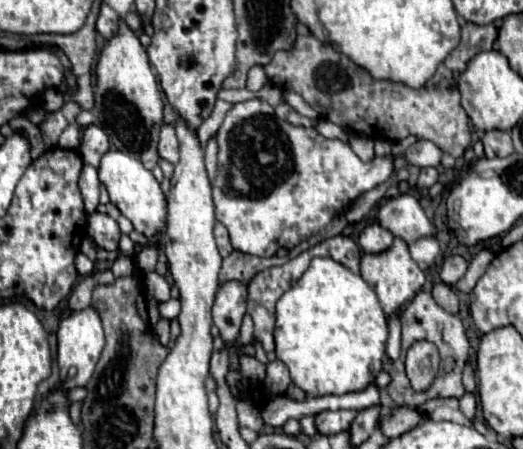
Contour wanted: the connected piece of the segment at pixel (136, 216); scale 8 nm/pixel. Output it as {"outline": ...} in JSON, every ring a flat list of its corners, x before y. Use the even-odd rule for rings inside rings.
{"outline":[[108,150,98,168,98,178,106,186,110,194,110,202,134,224,134,228,144,234,146,238,154,236,156,232,166,228,166,198,160,190,160,184,154,180,152,172,146,170,140,160,120,152,120,150]]}

